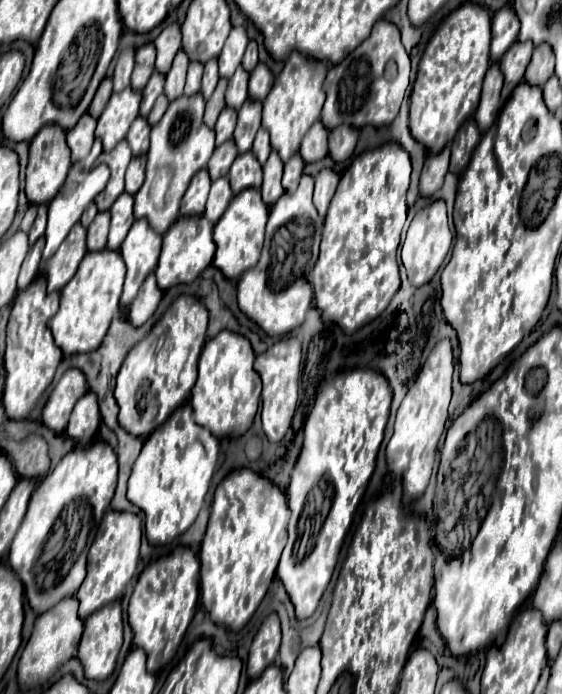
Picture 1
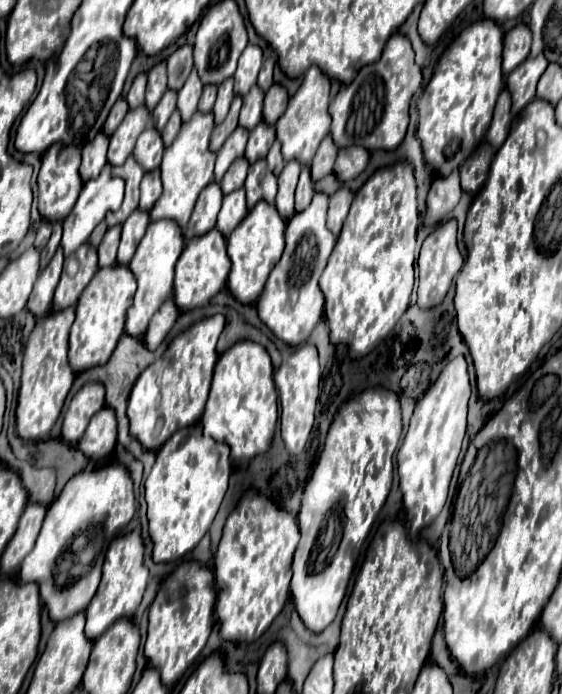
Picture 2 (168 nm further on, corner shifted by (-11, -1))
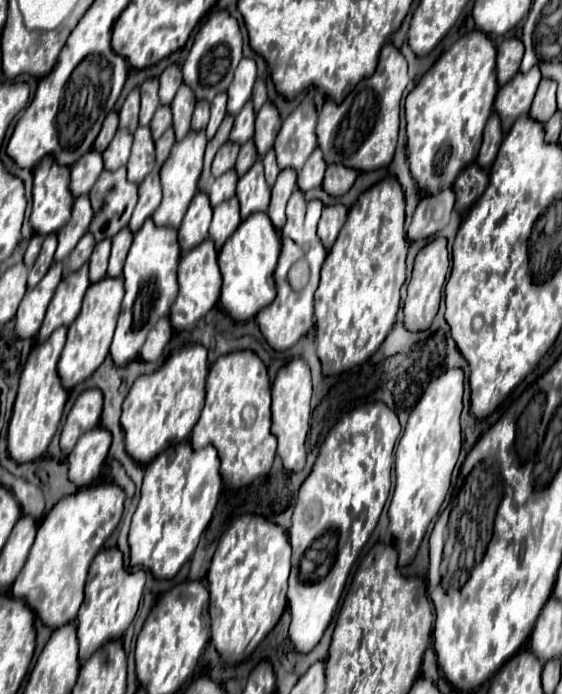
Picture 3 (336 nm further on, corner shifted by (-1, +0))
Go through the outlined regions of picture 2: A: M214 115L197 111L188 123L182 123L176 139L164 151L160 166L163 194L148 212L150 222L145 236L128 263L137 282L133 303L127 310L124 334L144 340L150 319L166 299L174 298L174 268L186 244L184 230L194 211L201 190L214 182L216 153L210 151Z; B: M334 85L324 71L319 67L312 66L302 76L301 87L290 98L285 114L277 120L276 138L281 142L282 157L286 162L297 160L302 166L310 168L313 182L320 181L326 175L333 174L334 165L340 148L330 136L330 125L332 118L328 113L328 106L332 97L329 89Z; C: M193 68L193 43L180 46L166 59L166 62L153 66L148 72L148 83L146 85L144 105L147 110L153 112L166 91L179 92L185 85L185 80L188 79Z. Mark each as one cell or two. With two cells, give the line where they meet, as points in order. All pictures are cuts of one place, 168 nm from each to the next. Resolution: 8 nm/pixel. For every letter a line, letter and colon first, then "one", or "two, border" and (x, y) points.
A: two, border (150, 220), (171, 218), (183, 230)
B: two, border (329, 135), (318, 144), (309, 166)
C: two, border (166, 62), (167, 76), (168, 89)

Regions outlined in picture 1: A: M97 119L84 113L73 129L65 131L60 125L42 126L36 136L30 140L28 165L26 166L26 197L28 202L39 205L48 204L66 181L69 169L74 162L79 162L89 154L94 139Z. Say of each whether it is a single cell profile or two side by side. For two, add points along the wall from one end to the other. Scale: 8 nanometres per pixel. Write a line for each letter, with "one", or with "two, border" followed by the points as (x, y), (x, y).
A: two, border (66, 131), (65, 141), (70, 151), (70, 159), (73, 162)

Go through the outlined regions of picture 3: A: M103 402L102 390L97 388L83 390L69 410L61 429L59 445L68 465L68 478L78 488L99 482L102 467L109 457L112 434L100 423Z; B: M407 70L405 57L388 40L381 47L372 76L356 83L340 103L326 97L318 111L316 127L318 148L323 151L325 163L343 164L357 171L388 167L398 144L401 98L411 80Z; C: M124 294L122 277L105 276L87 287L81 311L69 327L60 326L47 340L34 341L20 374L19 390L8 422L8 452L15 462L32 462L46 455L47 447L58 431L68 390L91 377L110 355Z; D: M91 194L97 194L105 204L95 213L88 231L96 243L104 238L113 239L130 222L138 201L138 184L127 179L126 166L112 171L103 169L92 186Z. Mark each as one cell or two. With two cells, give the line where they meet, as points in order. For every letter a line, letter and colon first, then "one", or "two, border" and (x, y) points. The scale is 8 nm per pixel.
A: two, border (99, 422), (78, 437), (66, 457)
B: one
C: two, border (68, 327), (65, 343), (56, 365), (60, 382), (68, 389)
D: one

